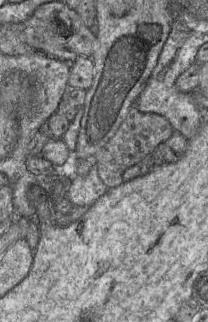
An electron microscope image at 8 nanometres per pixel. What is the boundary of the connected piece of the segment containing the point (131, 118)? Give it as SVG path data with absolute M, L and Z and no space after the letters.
M134 103L116 133L95 155L99 177L109 189L119 186L123 183L123 173L126 169L141 161L173 133L174 130L165 117L140 112Z

